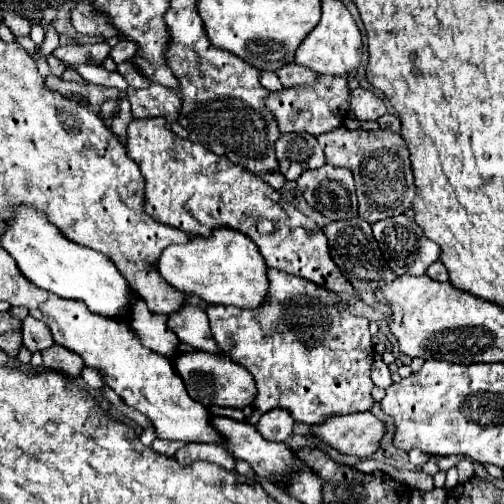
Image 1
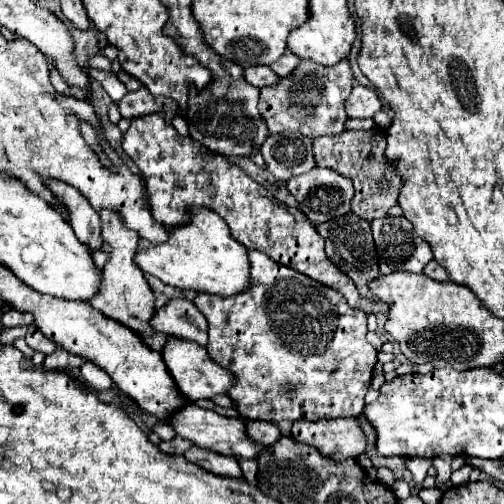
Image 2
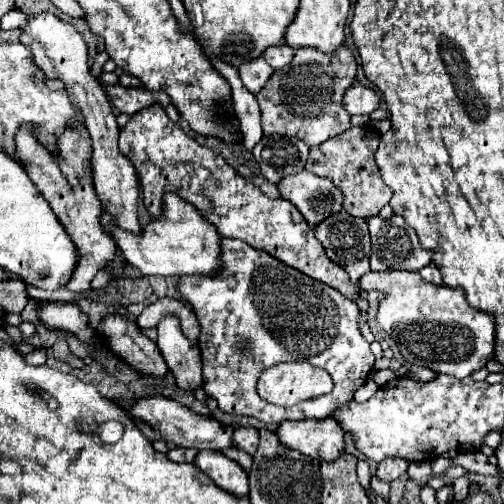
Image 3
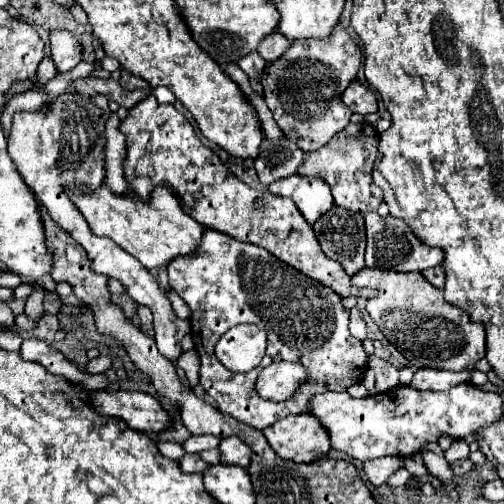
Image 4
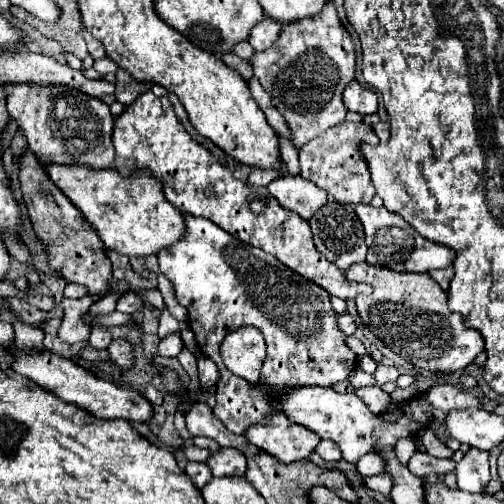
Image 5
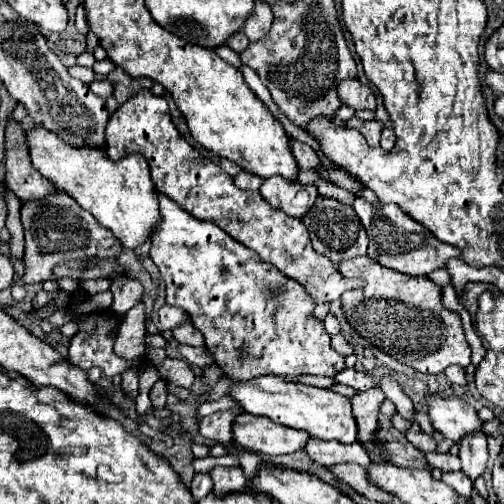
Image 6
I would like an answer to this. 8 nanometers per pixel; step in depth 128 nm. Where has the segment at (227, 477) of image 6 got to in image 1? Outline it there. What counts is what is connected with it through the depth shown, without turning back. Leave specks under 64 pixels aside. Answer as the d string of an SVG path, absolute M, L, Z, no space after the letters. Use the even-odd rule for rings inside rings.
M276 408L272 412L264 412L264 416L258 420L256 424L258 432L266 438L266 440L274 440L274 442L284 442L288 436L292 436L292 428L294 428L294 420L292 414L284 408Z

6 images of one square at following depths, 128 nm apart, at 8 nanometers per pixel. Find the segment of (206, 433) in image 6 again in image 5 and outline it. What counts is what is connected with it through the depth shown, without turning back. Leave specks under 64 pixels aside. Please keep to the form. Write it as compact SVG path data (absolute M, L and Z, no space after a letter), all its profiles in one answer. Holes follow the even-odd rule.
M184 214L184 220L184 238L164 248L158 254L158 262L162 274L172 282L178 302L188 310L188 324L200 352L218 366L220 378L214 386L214 416L218 416L230 432L242 434L250 424L258 424L280 412L272 388L332 388L350 376L356 354L346 344L346 334L338 326L338 314L324 288L286 268L264 250L236 240L206 218ZM246 324L256 326L268 344L260 386L252 386L248 380L228 372L220 358L220 342L224 336Z

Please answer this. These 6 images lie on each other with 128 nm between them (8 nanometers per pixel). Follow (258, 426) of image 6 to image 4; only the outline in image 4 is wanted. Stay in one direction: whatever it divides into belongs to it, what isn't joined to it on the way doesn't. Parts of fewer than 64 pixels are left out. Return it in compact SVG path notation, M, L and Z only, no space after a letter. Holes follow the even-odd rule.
M296 414L278 420L264 430L270 448L286 460L312 462L330 452L328 430L312 414Z

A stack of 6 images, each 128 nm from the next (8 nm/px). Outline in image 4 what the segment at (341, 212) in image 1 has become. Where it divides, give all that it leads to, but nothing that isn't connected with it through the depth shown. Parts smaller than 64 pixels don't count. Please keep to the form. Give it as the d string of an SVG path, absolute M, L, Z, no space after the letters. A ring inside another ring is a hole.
M294 174L284 180L276 180L276 184L270 186L270 192L292 198L308 224L314 224L324 212L328 212L328 208L334 206L332 190L328 188L328 184L312 176L306 178Z

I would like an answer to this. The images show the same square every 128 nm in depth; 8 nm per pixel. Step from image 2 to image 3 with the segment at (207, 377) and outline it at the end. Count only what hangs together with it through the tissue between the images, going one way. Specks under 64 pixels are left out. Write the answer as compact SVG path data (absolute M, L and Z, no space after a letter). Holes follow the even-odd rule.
M166 316L158 324L158 350L174 374L176 386L184 392L194 392L202 388L200 372L200 348L192 344L180 330L180 322L174 316Z

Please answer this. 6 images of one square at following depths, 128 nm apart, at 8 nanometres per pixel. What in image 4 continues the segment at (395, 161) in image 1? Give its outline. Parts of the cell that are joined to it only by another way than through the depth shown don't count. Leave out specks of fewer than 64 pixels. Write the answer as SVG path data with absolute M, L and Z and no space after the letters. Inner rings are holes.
M348 124L342 132L332 136L328 144L324 144L316 152L306 152L304 162L298 168L300 176L316 176L330 184L334 202L342 208L348 208L352 212L374 212L382 202L384 194L380 192L380 186L372 180L372 168L378 152L378 132L372 124Z

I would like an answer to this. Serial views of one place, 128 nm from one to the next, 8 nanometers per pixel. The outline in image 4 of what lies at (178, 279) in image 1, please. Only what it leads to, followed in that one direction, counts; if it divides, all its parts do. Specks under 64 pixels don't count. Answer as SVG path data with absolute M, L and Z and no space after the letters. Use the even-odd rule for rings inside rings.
M104 184L90 196L72 194L70 198L96 236L112 238L122 250L132 254L148 270L168 266L176 258L192 256L192 252L200 246L204 228L180 208L180 200L176 200L176 194L172 194L172 190L166 186L158 186L152 192L152 200L148 204L140 198L134 198L132 194L124 198L116 196Z

